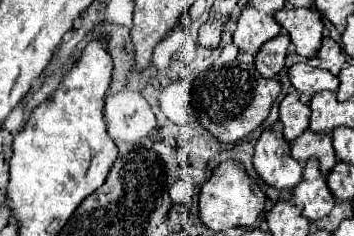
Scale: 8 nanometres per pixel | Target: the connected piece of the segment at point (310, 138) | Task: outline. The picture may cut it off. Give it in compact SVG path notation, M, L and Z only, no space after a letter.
M307 129L303 135L299 135L293 143L291 143L291 155L299 161L305 163L311 157L319 159L319 167L321 173L327 175L329 169L333 169L333 165L337 163L337 157L333 153L333 141L329 133L313 133L311 129Z

